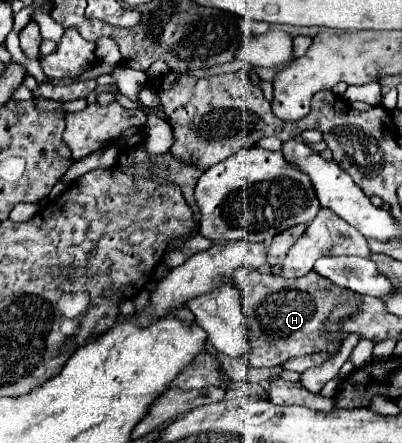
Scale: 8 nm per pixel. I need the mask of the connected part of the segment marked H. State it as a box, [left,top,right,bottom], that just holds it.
[234,268,344,366]

